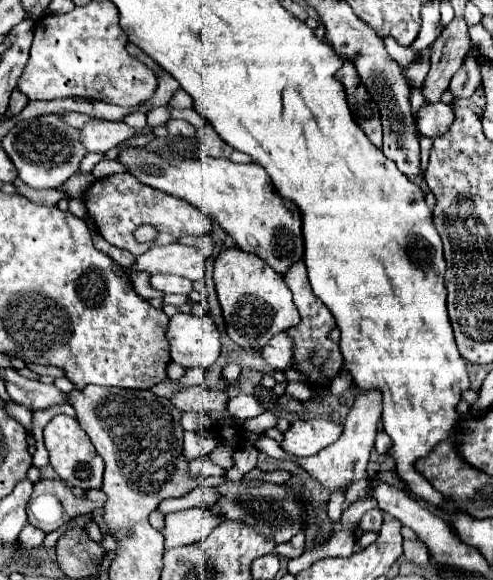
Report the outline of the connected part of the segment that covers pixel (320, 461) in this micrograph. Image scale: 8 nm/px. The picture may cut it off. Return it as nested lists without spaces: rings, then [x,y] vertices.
[[[355,383],[351,385],[351,391],[355,395],[355,403],[345,419],[345,429],[343,429],[343,435],[331,443],[331,447],[325,447],[323,451],[319,451],[317,455],[313,457],[307,457],[307,459],[297,459],[297,457],[291,457],[287,453],[283,453],[283,449],[277,445],[275,439],[269,439],[269,437],[261,437],[255,447],[275,459],[293,459],[295,463],[299,463],[303,469],[307,469],[307,473],[311,473],[317,481],[321,481],[325,487],[329,487],[331,491],[333,489],[341,489],[341,487],[349,487],[353,481],[359,481],[359,479],[365,479],[367,475],[367,463],[369,463],[369,453],[375,445],[375,437],[377,437],[377,427],[381,423],[381,395],[379,391],[371,389],[371,391],[359,391],[359,387],[355,387]]]

